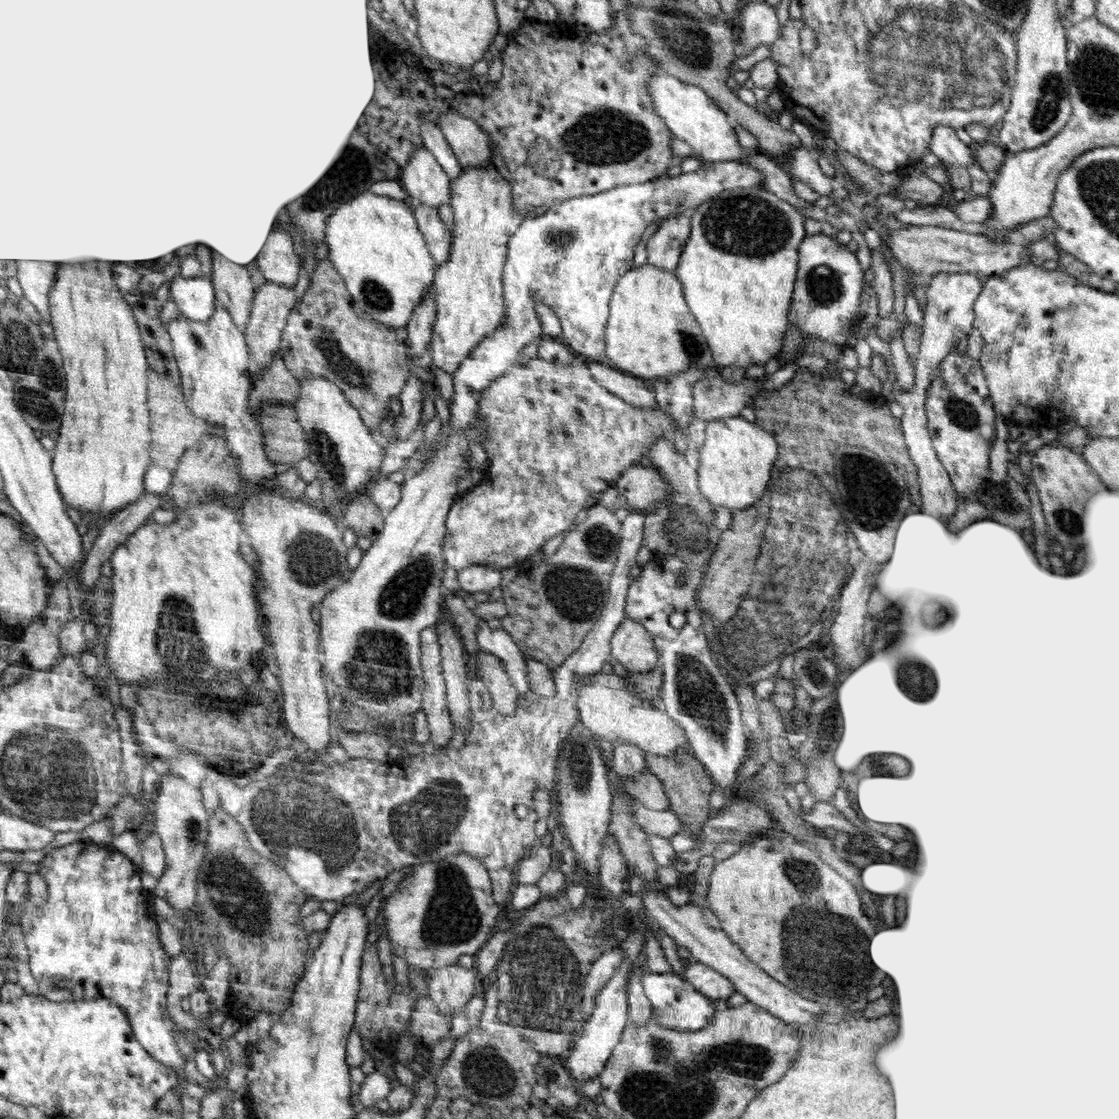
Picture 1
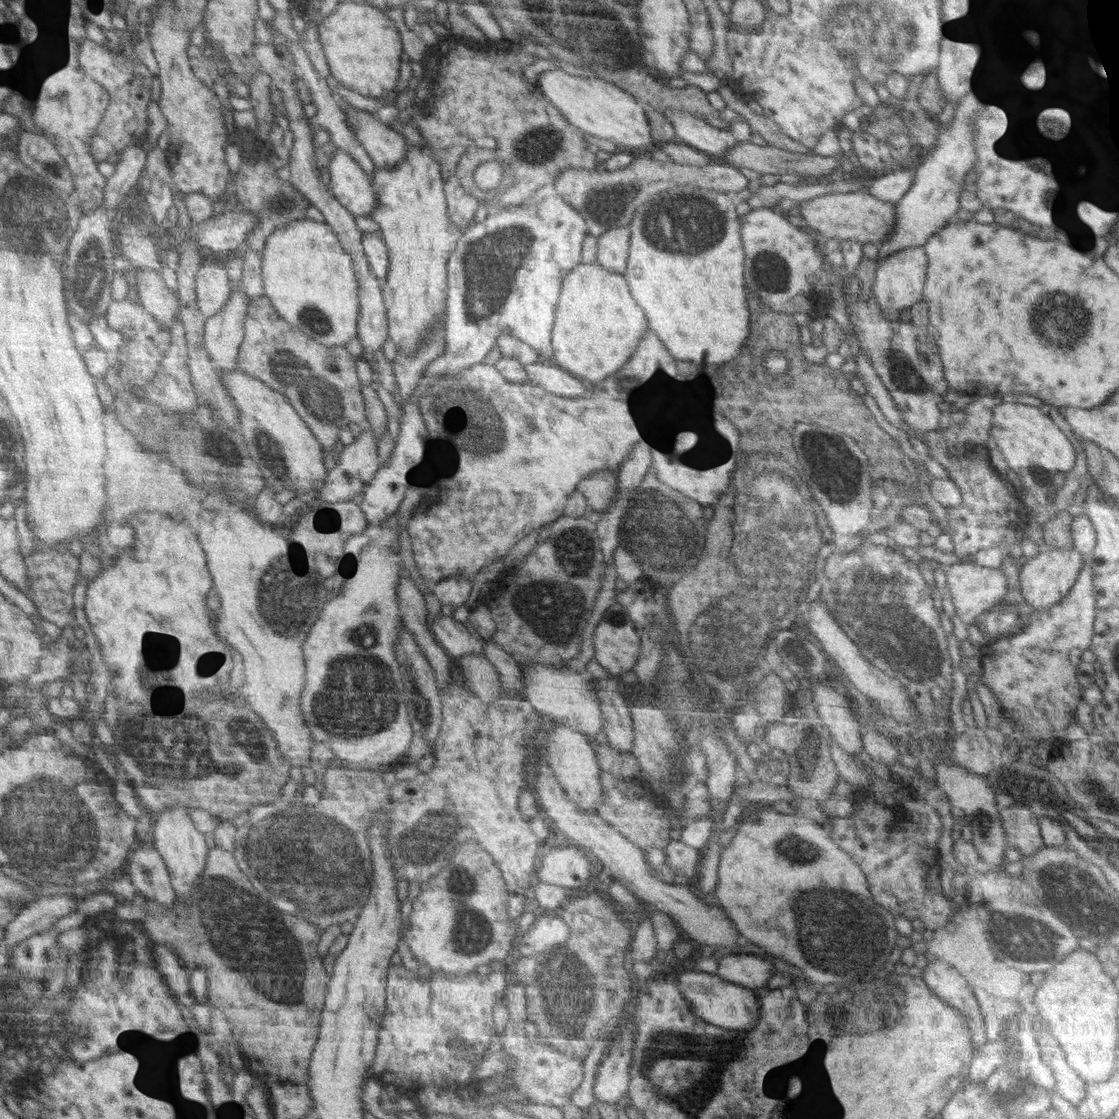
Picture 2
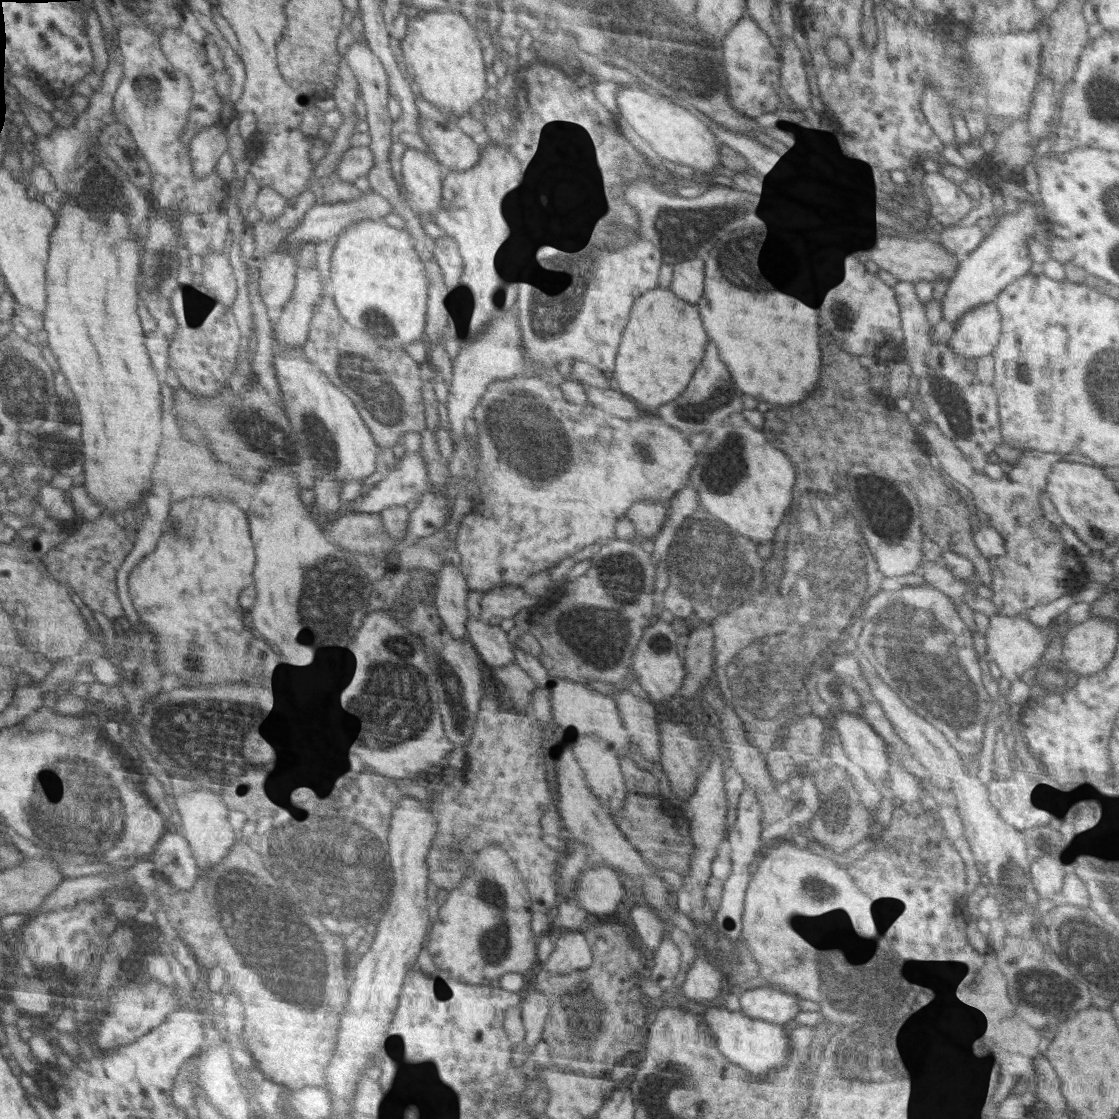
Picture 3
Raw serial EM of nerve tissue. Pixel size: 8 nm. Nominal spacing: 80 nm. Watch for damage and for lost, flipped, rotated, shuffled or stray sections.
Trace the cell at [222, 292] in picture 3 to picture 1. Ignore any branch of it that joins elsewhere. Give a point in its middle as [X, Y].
[233, 285]

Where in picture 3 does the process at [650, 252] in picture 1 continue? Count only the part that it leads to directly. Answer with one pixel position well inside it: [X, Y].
[688, 280]

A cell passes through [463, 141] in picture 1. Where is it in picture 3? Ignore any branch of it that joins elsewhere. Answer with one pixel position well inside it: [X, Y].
[453, 149]

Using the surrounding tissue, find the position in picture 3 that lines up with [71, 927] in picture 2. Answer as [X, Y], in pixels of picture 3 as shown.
[92, 912]

